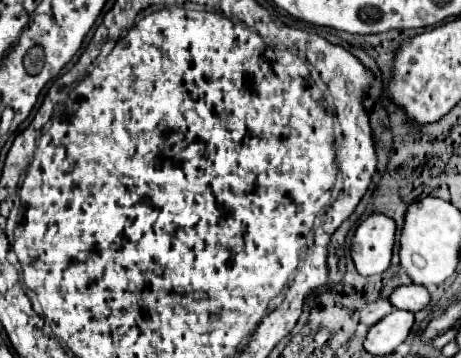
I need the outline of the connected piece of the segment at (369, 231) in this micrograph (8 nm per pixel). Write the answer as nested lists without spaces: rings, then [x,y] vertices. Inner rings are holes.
[[[370,214],[352,236],[350,256],[360,276],[382,274],[390,266],[396,224],[384,214]]]

